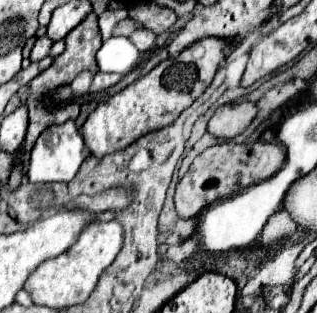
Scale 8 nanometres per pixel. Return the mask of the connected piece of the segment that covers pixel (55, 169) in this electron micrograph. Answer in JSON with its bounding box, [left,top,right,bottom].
[29,121,87,183]

